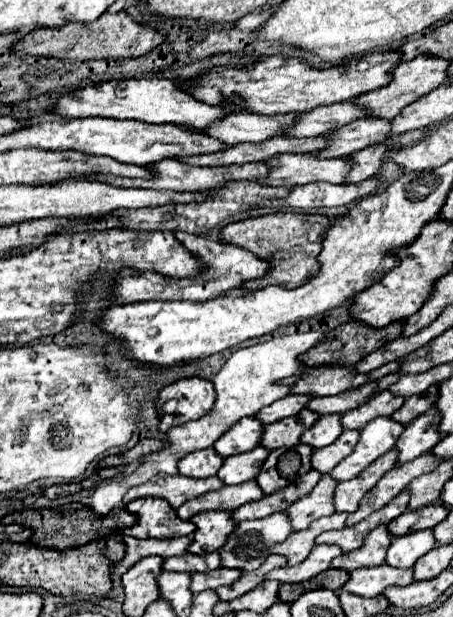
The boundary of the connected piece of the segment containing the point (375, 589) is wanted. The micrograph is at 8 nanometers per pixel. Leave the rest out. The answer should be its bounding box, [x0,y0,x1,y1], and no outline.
[342,563,414,597]

